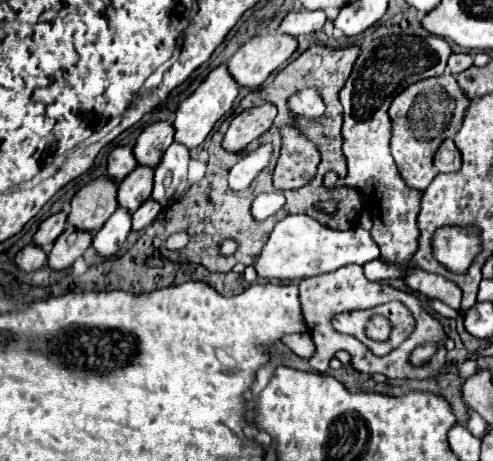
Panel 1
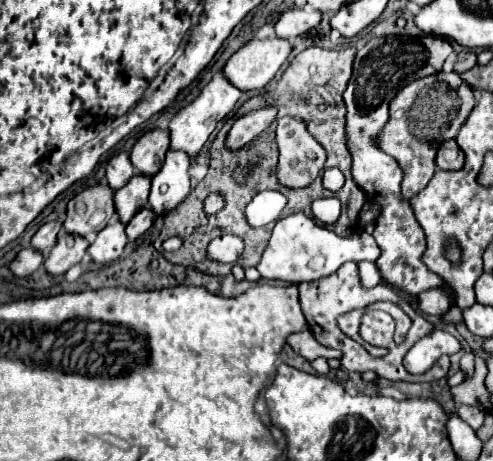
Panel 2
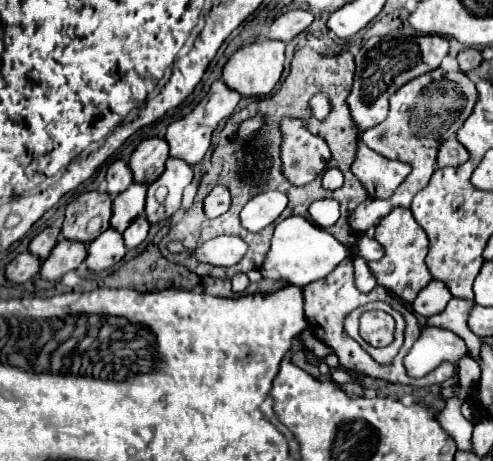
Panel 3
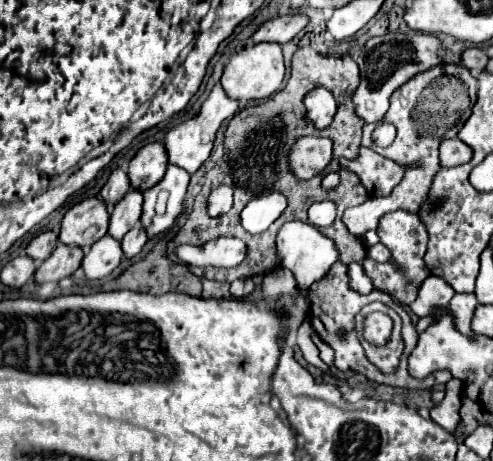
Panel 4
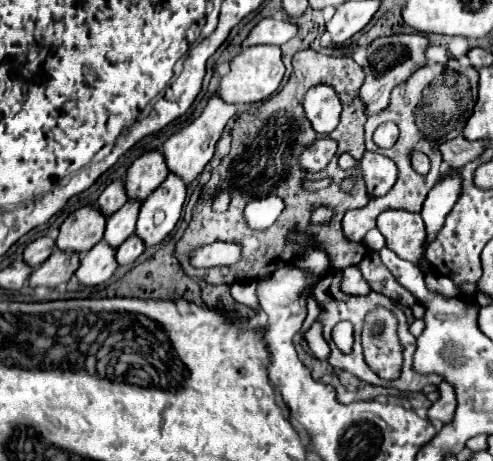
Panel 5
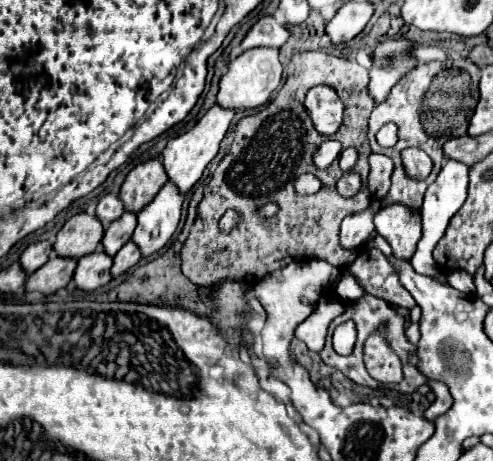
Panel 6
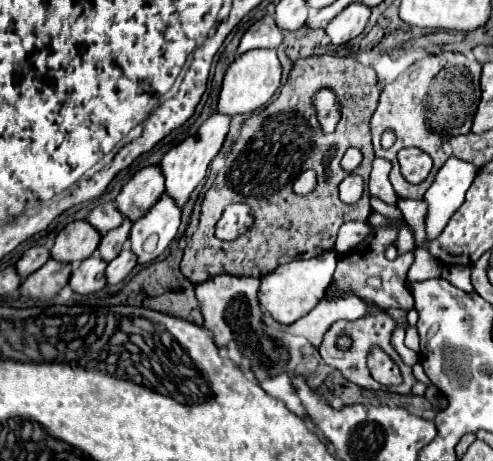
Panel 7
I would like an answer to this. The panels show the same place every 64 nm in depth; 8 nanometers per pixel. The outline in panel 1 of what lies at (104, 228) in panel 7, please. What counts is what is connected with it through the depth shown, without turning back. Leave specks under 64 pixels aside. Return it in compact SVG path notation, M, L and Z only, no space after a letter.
M130 144L112 148L112 152L108 156L108 174L116 182L120 182L124 176L128 176L136 166L138 166L138 162L134 158L134 150Z

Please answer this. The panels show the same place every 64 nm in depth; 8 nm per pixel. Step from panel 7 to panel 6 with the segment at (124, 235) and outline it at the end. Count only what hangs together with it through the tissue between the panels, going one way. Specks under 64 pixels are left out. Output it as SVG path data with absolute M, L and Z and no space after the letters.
M124 212L118 220L114 220L106 228L104 238L102 238L104 252L108 252L110 256L114 256L132 238L134 228L136 228L136 214L134 212Z

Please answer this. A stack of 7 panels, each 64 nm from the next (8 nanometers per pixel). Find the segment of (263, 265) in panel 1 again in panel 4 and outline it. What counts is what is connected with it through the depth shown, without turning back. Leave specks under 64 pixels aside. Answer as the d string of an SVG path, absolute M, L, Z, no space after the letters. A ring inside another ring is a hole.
M288 220L280 226L278 236L276 236L276 268L286 268L294 274L298 288L304 292L312 282L320 280L326 276L326 272L332 268L334 262L338 262L338 248L336 244L324 236L322 232L318 232L318 228L314 228L308 222L302 220ZM366 244L366 256L376 260L376 262L388 262L390 260L390 250L384 246L384 244L374 244L374 246L368 246Z

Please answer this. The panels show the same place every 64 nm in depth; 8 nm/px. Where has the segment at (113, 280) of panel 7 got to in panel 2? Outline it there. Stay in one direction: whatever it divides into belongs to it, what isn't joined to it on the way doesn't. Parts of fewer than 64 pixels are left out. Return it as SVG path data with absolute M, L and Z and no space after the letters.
M142 208L140 212L136 212L136 216L128 222L128 226L126 226L126 236L130 238L130 240L138 240L144 232L148 232L148 228L154 224L154 218L156 218L156 214L152 212L152 208Z

